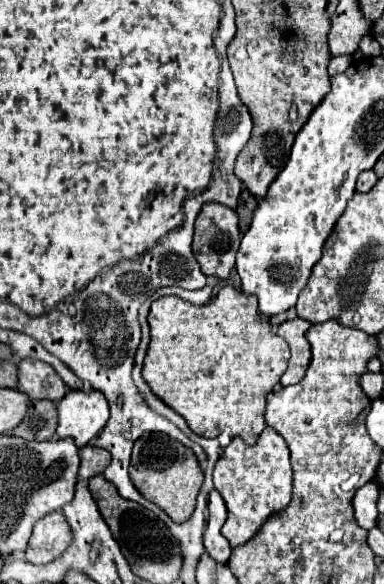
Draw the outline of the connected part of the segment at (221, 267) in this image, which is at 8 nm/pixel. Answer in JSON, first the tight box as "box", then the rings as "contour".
{"box":[193,202,241,280],"contour":[[[215,202],[203,204],[203,208],[195,220],[193,254],[195,254],[195,258],[201,266],[201,272],[205,276],[217,276],[221,280],[229,278],[229,272],[235,266],[235,254],[237,254],[239,240],[241,240],[241,234],[239,234],[235,210],[231,210],[223,204],[215,204]]]}

